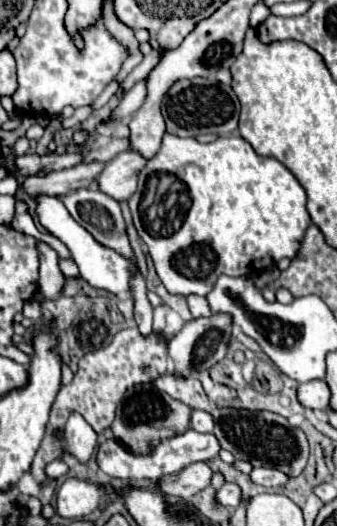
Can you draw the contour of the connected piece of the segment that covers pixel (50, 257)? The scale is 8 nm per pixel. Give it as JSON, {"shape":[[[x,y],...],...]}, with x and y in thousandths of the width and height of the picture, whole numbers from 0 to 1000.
{"shape":[[[116,462],[122,477],[122,508],[116,508],[116,553],[128,561],[128,572],[163,572],[181,565],[193,523],[175,511],[169,481],[139,466]]]}

